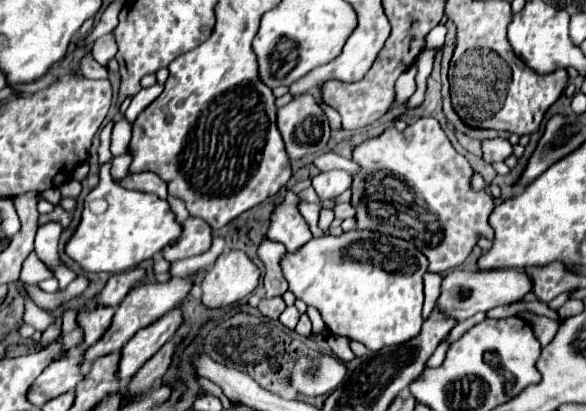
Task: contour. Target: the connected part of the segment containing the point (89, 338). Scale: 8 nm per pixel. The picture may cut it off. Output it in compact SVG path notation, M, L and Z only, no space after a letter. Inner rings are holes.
M98 305L94 309L80 309L78 311L76 321L84 329L86 345L92 345L102 337L108 329L110 321L112 321L114 311L116 311L114 307L104 307L104 305Z

